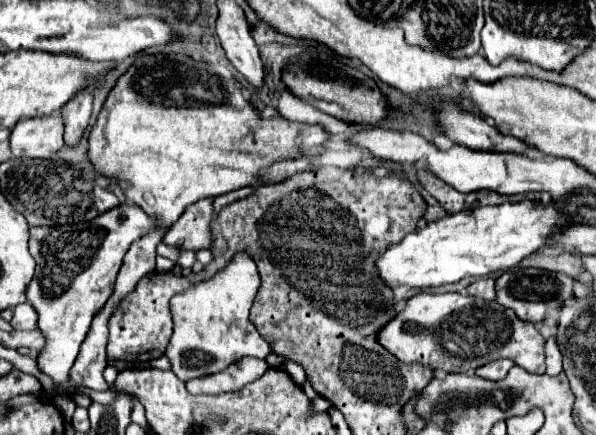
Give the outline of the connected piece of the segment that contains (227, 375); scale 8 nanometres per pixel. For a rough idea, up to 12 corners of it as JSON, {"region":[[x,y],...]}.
{"region":[[242,357],[186,383],[194,395],[238,391],[260,379],[264,359]]}

